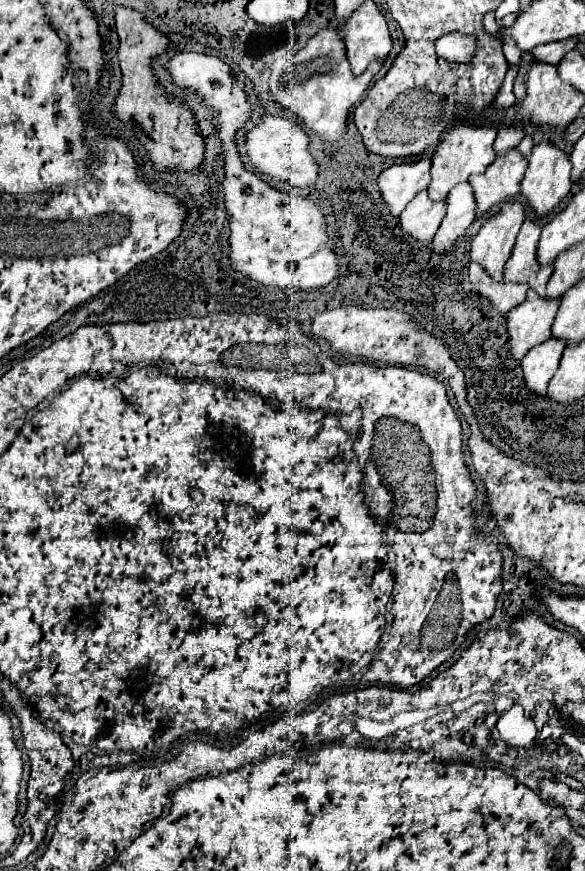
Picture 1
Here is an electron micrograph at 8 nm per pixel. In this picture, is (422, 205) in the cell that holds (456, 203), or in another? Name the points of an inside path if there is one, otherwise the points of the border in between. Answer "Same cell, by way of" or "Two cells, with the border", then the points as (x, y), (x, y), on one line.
Two cells, with the border (432, 243), (446, 214), (445, 201)

